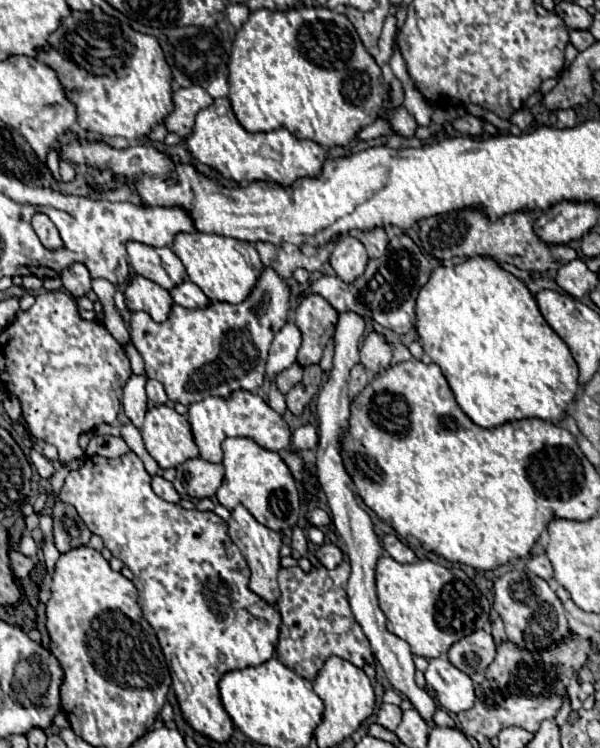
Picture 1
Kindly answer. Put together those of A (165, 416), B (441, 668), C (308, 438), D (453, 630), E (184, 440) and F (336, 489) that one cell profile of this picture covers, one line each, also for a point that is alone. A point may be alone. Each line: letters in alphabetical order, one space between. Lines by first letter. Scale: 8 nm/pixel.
A E
B
C
D
F

